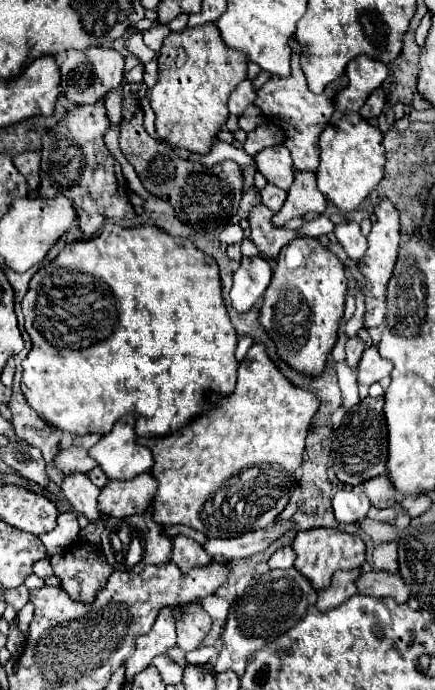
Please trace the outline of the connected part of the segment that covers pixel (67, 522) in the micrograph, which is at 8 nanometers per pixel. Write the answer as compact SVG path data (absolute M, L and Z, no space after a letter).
M67 511L57 517L57 527L45 535L39 535L39 539L45 543L47 555L53 557L53 555L65 553L71 547L77 531L79 531L77 515L73 511Z

